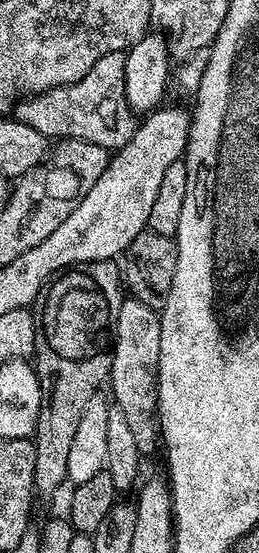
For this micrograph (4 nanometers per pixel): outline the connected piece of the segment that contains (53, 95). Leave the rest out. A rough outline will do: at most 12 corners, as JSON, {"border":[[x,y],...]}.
{"border":[[108,53],[80,81],[29,96],[18,122],[50,141],[110,153],[136,115],[125,59]]}

